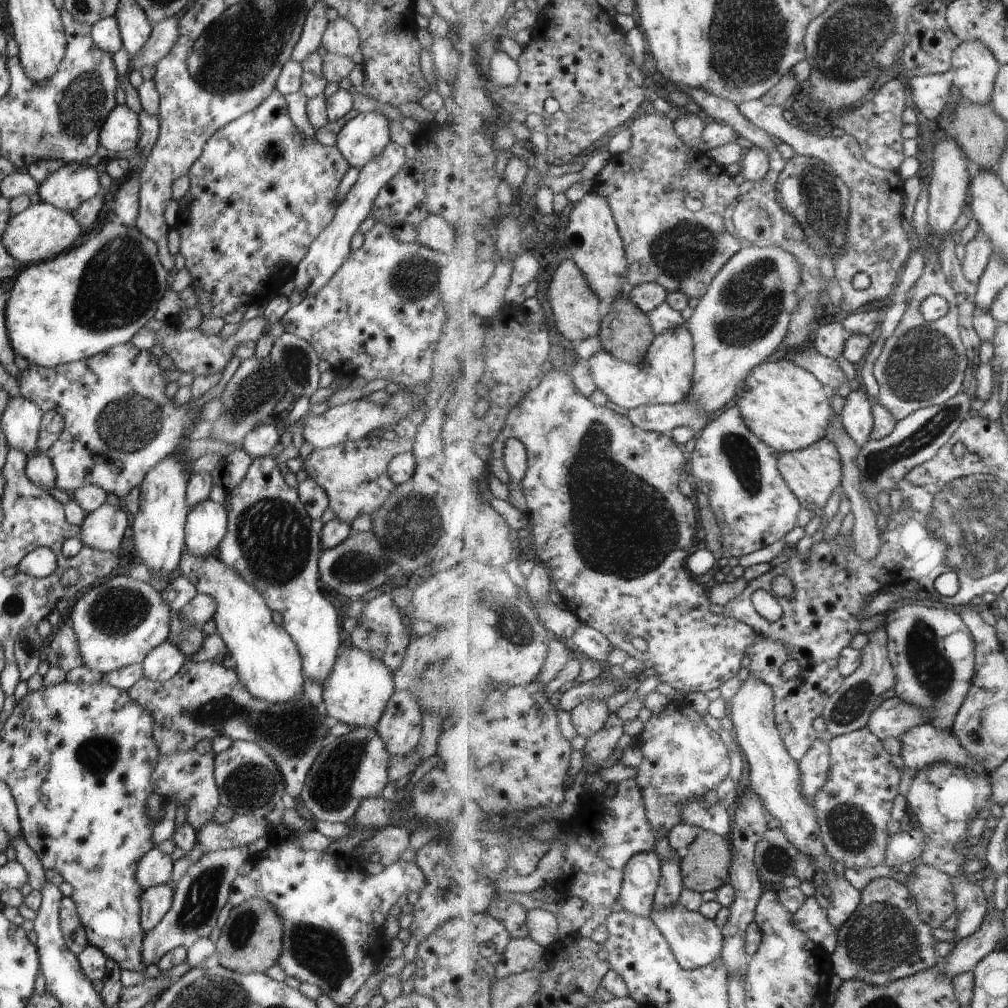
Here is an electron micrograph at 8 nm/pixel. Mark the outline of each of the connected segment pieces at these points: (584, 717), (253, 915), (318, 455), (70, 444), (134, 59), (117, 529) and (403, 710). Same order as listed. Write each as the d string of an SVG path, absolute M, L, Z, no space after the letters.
M587 700L571 710L571 721L577 734L585 739L591 738L605 728L610 718L611 708L603 700Z
M256 898L243 901L231 907L214 943L218 965L238 973L263 973L280 956L282 934L280 918L267 901Z
M367 437L339 442L325 450L312 451L300 460L305 469L306 477L317 482L328 499L328 509L339 522L351 524L361 515L371 514L385 502L389 492L395 488L386 474L386 463L394 455L413 450L414 438L395 437L393 440L374 439Z
M130 341L116 344L100 350L97 354L89 356L89 358L77 359L67 364L61 363L52 367L42 367L35 364L28 364L28 367L21 372L21 378L19 378L18 386L20 396L30 400L37 408L44 413L45 411L54 411L62 416L64 425L59 433L58 439L51 444L49 448L46 448L44 453L49 457L54 470L54 486L61 491L74 491L78 489L82 484L95 485L102 488L106 494L115 494L118 499L122 499L134 486L138 486L141 479L147 474L147 471L164 456L169 453L178 450L182 443L186 440L186 434L188 429L197 421L198 410L189 410L187 403L177 405L172 398L165 397L165 374L164 370L157 365L158 358L153 356L149 350L137 350Z
M171 15L152 24L150 35L136 55L129 58L130 70L140 70L147 64L155 64L161 60L177 38L178 16Z
M103 503L85 515L77 538L82 546L113 553L119 546L127 526L127 514L120 510L118 505Z
M409 690L393 692L374 730L388 756L405 756L419 742L422 711Z

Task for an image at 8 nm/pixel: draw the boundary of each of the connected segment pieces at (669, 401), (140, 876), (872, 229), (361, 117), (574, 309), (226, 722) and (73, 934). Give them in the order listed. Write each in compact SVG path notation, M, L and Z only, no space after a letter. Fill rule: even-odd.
M688 328L667 330L656 335L653 344L643 360L643 364L635 366L629 362L621 362L613 354L601 348L588 359L582 360L589 366L591 376L597 382L598 390L608 397L608 403L624 410L635 410L653 404L675 405L682 402L693 390L693 378L696 373L696 350L693 336Z
M153 846L139 858L139 862L135 866L137 886L145 890L147 887L167 882L171 876L172 862L168 854Z
M755 99L738 107L741 110L741 114L745 114L745 118L749 118L755 126L759 126L762 130L765 130L772 137L777 136L783 140L786 144L789 144L797 152L798 155L806 155L809 157L817 158L827 162L832 169L837 172L837 175L847 184L849 191L851 192L850 212L849 214L849 232L847 232L847 242L845 242L845 248L841 250L841 256L835 260L835 277L838 286L844 293L844 298L840 304L840 308L849 314L855 314L861 306L867 306L871 302L877 300L883 300L887 298L891 292L895 292L900 275L904 267L911 256L911 240L903 228L903 220L905 220L905 198L904 187L906 181L898 171L882 170L880 167L874 166L865 159L864 151L861 149L861 144L857 142L857 138L853 134L843 134L840 138L834 138L828 133L821 132L816 129L811 123L800 124L799 126L794 122L788 122L783 118L783 108L779 106L773 106L769 108L769 104L763 102L762 99ZM892 246L895 250L895 254L888 260L880 258L879 254L885 250L886 247ZM865 273L870 278L870 286L865 290L855 290L853 288L853 276L855 274Z
M378 111L359 112L341 126L334 146L349 167L363 168L389 144L390 116Z
M564 260L557 265L553 282L548 286L547 300L554 317L553 326L566 339L576 343L591 336L599 336L602 319L599 316L601 300L589 286L588 279L581 268L571 260Z
M191 660L185 661L183 666L165 682L157 682L141 677L137 679L127 690L131 702L142 706L147 710L153 719L152 737L157 745L159 755L170 755L175 751L194 750L195 744L199 740L208 738L210 741L217 736L225 736L233 741L248 741L257 744L259 748L265 750L273 762L277 764L281 777L285 780L284 792L291 798L299 798L303 782L307 777L307 770L313 764L319 750L327 743L327 728L331 721L320 710L317 710L307 702L285 702L267 704L257 698L247 694L241 682L237 682L237 674L233 668L224 668L222 664L203 661L193 663Z
M62 896L59 902L58 919L61 936L65 946L67 946L67 950L70 950L71 954L77 956L85 946L89 945L85 928L81 920L79 920L77 908L73 900Z

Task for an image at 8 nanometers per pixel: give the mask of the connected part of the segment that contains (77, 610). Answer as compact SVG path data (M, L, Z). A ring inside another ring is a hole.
M115 576L103 584L91 585L67 612L82 658L81 666L102 675L139 664L170 631L170 608L160 597L160 591L150 582L128 576Z

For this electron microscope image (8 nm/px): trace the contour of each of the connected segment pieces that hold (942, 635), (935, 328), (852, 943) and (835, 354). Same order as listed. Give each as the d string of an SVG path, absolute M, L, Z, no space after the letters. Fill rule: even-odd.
M923 604L903 605L885 613L888 652L897 684L883 699L901 698L903 702L925 708L934 718L928 720L939 730L952 730L976 678L976 640L959 611L933 608Z
M930 238L928 244L926 253L922 253L924 271L914 284L912 299L874 364L874 377L880 388L878 402L893 414L895 422L901 422L923 408L945 405L945 402L959 395L969 365L969 356L959 324L957 296L941 268L935 240ZM932 295L943 296L949 302L947 315L935 322L925 320L921 312L925 298Z
M880 877L868 882L861 890L861 904L853 916L837 931L837 944L832 953L833 972L846 980L863 980L871 986L887 986L896 980L913 976L937 965L937 956L933 938L933 926L921 918L920 906L916 895L906 883L899 883L893 878Z
M833 322L826 326L819 327L816 335L813 336L813 346L819 354L826 358L839 360L844 357L844 351L849 334L841 322Z

